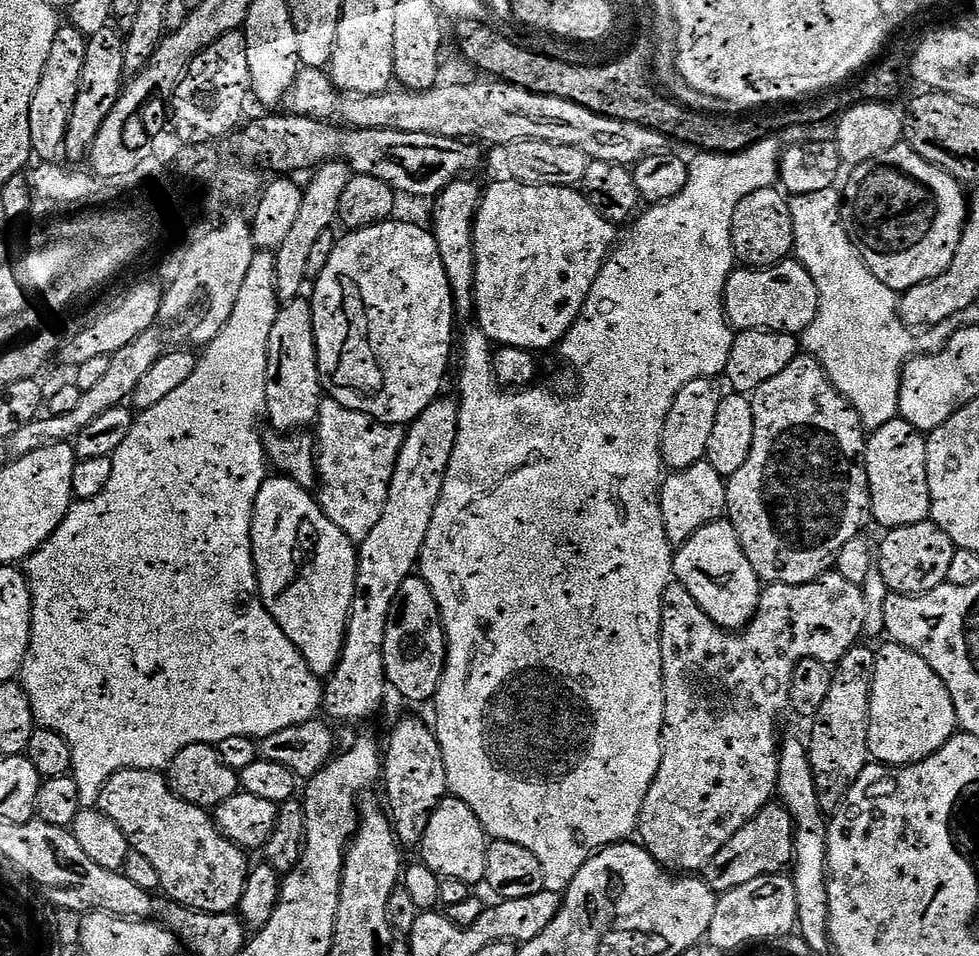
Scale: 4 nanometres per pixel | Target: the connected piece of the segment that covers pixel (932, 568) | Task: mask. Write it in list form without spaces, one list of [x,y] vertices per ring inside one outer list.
[[[925,522],[889,528],[883,535],[884,541],[878,544],[878,567],[882,570],[882,578],[886,578],[889,593],[921,596],[947,581],[957,547],[936,524]]]

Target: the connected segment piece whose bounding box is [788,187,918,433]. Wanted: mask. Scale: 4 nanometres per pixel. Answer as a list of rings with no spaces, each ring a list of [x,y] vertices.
[[[835,187],[818,190],[818,194],[792,196],[788,201],[794,226],[794,256],[806,274],[814,278],[818,290],[818,314],[802,334],[802,348],[822,365],[830,382],[858,410],[860,421],[869,433],[877,432],[886,422],[900,415],[900,379],[904,365],[917,355],[913,329],[900,316],[900,296],[879,280],[860,257],[848,231],[844,229],[842,196]]]

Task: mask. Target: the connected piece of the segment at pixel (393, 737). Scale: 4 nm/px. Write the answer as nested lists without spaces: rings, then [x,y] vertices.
[[[408,716],[405,718],[405,720],[400,720],[396,725],[393,726],[392,733],[390,733],[388,736],[388,748],[386,744],[386,751],[382,756],[382,785],[383,784],[384,792],[386,795],[388,795],[386,811],[393,821],[399,822],[399,820],[420,820],[418,824],[421,829],[425,828],[426,826],[430,826],[430,818],[434,814],[434,810],[442,801],[444,801],[444,797],[449,795],[449,790],[448,783],[446,782],[446,766],[442,762],[442,746],[438,742],[433,725],[429,723],[429,721],[427,724],[426,721],[419,720],[419,718],[416,716]]]

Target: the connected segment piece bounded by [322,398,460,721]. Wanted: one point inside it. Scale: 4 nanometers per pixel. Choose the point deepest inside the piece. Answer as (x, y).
(355, 690)

